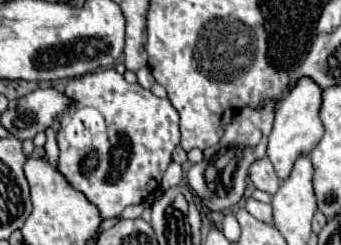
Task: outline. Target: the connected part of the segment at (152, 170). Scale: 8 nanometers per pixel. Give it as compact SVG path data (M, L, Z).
M100 70L72 78L64 94L74 100L74 104L62 114L56 136L60 148L58 170L66 176L66 180L98 208L102 218L118 216L126 206L140 204L152 196L172 162L172 150L180 142L180 116L170 100L154 96L138 82L128 84L116 70Z

